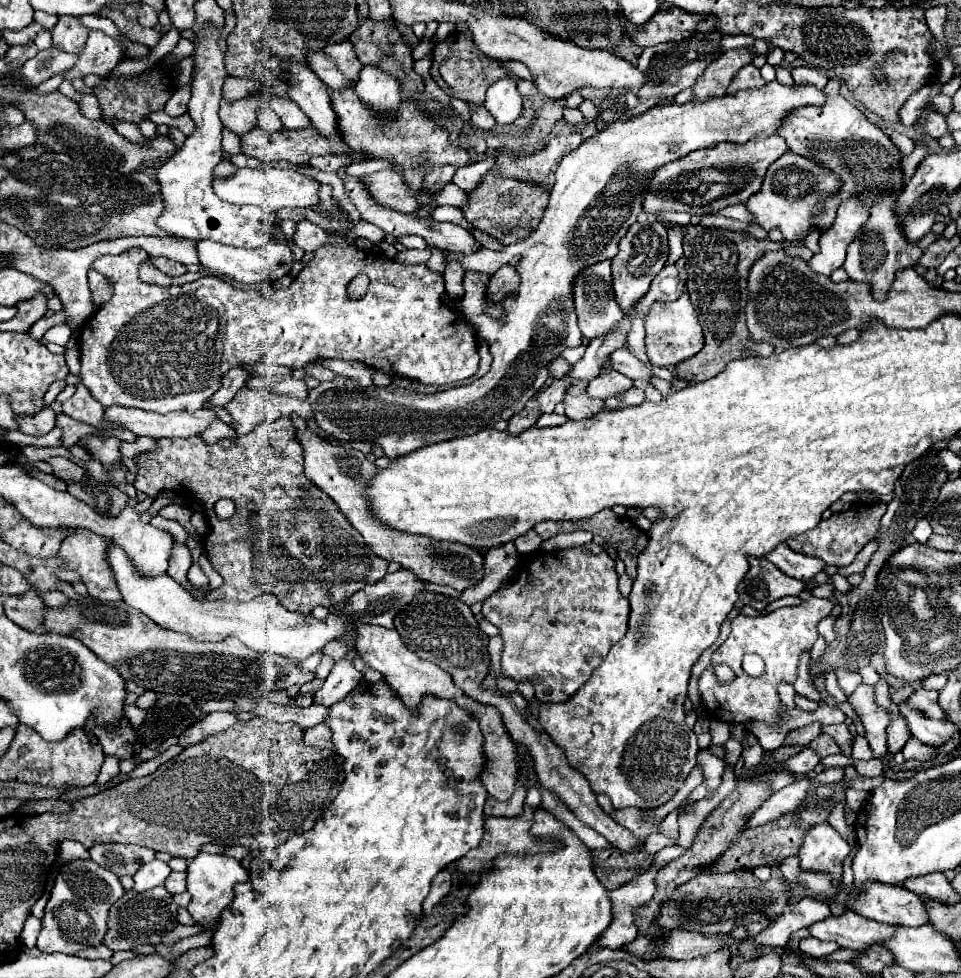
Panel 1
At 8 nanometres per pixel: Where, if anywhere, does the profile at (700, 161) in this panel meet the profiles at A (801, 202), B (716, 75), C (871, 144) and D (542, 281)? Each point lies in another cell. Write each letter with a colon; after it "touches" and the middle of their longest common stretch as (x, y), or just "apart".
A: touches (765, 174)
B: apart
C: touches (783, 139)
D: touches (692, 151)

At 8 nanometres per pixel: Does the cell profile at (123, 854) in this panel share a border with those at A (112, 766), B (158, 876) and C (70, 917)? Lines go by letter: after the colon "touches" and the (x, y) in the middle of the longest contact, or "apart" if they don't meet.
A: apart
B: touches (142, 865)
C: touches (104, 867)

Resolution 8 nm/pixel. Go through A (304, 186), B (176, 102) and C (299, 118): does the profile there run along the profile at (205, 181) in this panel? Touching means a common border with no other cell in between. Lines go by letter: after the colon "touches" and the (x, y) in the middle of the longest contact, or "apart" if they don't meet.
A: touches (235, 203)
B: touches (190, 95)
C: apart

